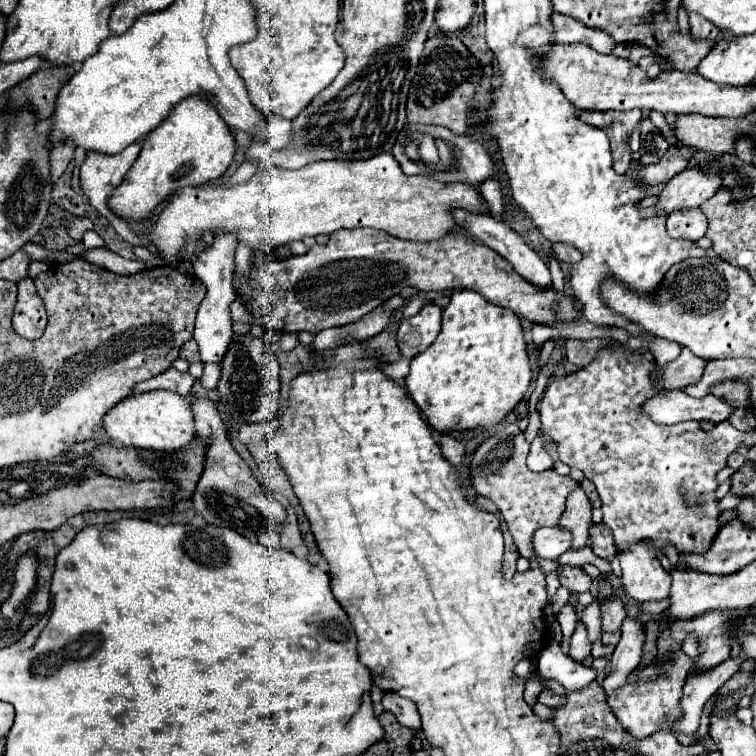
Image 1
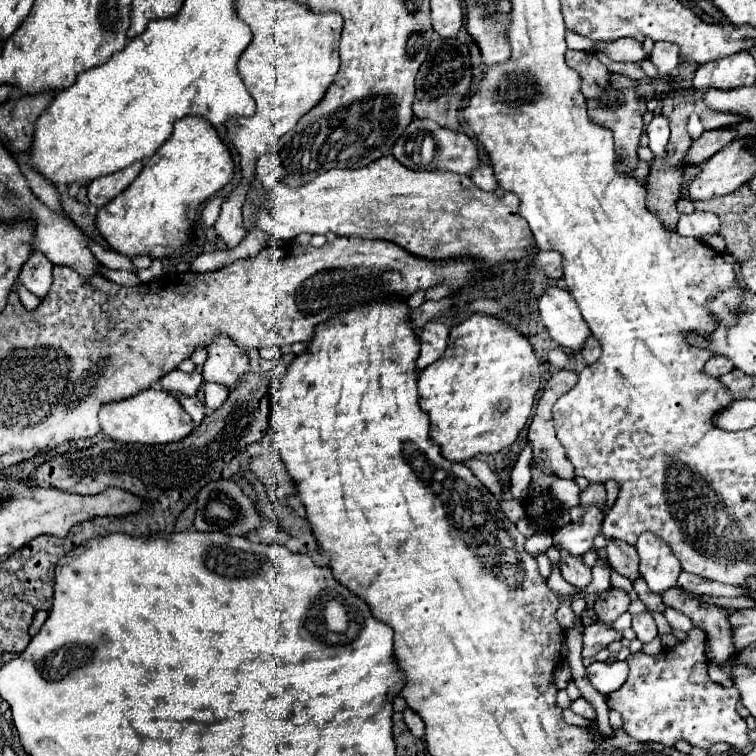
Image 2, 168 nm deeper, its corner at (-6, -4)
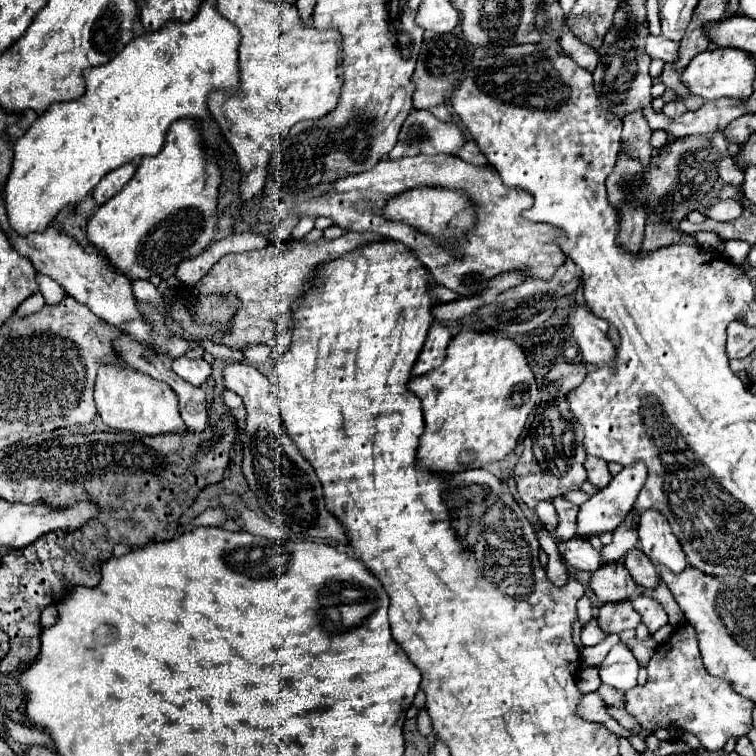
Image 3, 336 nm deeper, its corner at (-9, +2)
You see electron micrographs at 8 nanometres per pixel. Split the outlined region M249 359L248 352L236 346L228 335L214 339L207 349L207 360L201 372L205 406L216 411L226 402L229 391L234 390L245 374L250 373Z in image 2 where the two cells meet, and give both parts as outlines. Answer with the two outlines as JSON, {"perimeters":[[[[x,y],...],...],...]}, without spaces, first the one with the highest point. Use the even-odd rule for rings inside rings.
{"perimeters":[[[[219,335],[207,349],[207,360],[201,372],[203,381],[234,390],[245,374],[250,373],[249,359],[248,352],[236,346],[228,335]]],[[[204,382],[202,386],[204,388],[203,404],[210,410],[216,411],[228,399],[228,388],[223,387],[222,384]]]]}

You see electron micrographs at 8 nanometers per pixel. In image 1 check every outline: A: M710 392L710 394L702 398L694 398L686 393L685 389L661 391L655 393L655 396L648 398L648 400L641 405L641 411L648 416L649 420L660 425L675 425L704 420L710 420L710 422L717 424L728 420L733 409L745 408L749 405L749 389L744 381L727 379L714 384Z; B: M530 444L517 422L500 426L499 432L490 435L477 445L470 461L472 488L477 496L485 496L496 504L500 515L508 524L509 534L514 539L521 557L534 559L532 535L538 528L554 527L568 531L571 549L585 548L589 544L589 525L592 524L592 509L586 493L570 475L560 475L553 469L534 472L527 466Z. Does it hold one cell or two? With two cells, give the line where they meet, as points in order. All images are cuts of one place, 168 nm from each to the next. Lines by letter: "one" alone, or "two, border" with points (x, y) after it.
A: two, border (711, 393), (721, 398), (732, 409)
B: two, border (579, 487), (567, 497), (557, 525)

